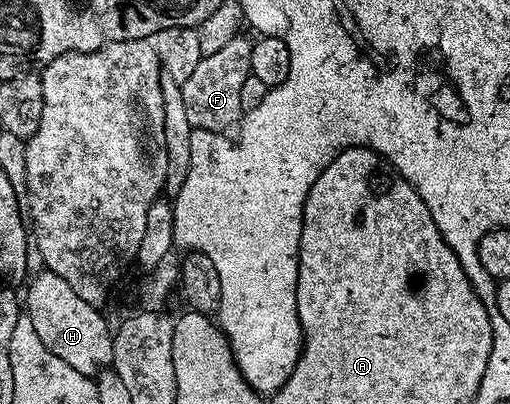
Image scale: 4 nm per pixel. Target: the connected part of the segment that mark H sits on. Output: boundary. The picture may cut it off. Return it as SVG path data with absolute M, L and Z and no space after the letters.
M50 271L43 275L43 281L35 281L28 287L27 301L25 297L25 315L33 323L37 339L41 339L57 359L65 359L73 371L95 375L108 368L113 355L112 326L107 326L106 319L99 314L100 310L85 303L85 299L65 283L65 279Z

